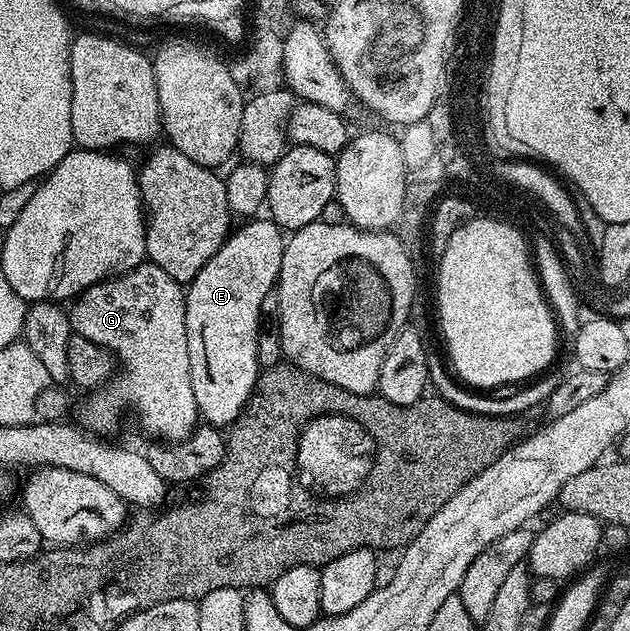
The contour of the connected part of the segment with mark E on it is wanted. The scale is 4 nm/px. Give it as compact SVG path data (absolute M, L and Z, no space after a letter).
M258 216L247 222L250 222L247 226L239 230L237 227L231 233L216 256L212 256L212 260L208 260L208 264L204 264L204 268L200 268L198 275L188 283L186 290L186 331L192 393L196 395L196 408L201 421L219 428L229 427L237 420L258 383L258 321L263 321L264 296L275 289L282 263L282 227L266 216Z

